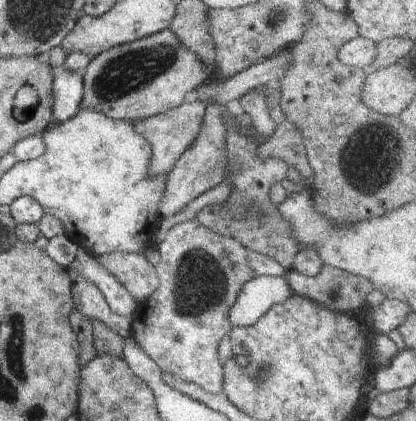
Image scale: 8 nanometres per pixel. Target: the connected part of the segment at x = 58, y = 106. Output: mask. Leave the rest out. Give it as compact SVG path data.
M64 70L53 79L52 125L68 121L81 110L83 73Z

